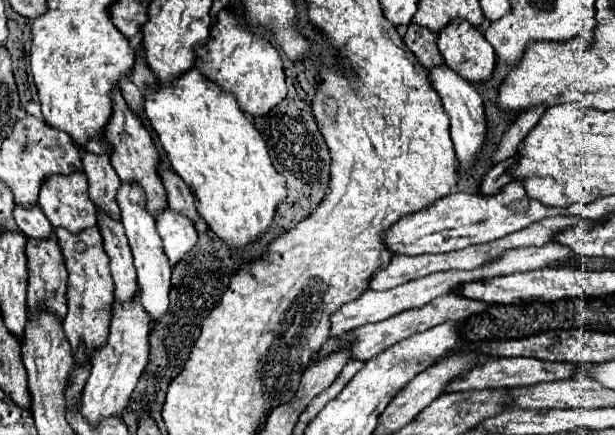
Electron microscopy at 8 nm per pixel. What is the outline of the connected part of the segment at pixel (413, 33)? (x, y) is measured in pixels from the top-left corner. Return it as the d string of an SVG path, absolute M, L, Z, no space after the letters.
M410 25L406 35L404 35L404 41L408 45L408 49L414 53L414 57L418 59L418 63L426 69L426 71L432 71L434 67L442 67L444 61L440 57L440 51L436 47L436 33L428 31L426 27L420 27L420 25Z

